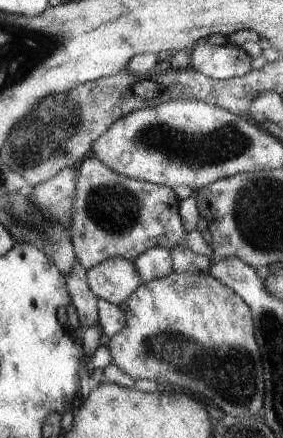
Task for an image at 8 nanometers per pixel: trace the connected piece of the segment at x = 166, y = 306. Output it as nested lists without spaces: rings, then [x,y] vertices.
[[[206,270],[171,272],[164,278],[141,282],[125,300],[125,305],[125,325],[110,337],[108,344],[112,363],[116,363],[135,381],[148,379],[170,383],[171,386],[179,385],[183,389],[205,395],[229,415],[253,417],[255,413],[259,413],[265,395],[264,367],[255,337],[252,311],[236,291],[217,281]]]

